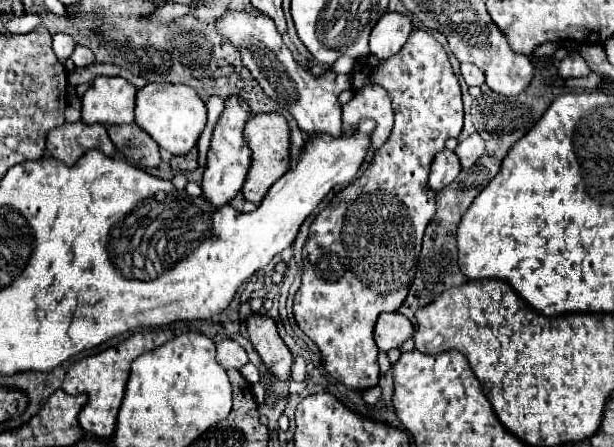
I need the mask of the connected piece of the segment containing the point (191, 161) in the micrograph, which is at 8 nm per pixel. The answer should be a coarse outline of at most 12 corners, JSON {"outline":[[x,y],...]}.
{"outline":[[197,149],[183,157],[173,157],[173,169],[193,171],[197,167]]}

